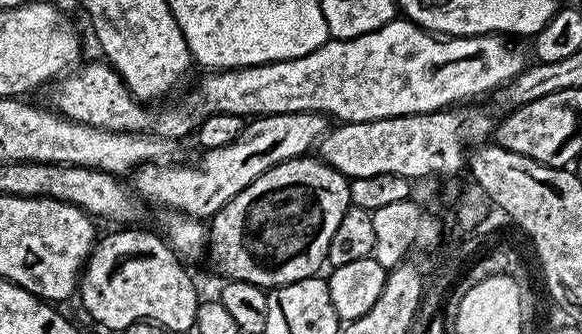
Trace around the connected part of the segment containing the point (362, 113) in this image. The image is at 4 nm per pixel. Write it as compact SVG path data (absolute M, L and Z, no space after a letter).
M394 17L378 31L363 33L354 39L330 38L319 49L303 57L287 61L264 63L254 67L234 67L232 71L214 70L190 89L189 95L182 97L170 107L161 107L157 115L140 99L136 99L121 80L119 73L108 63L86 62L80 69L66 74L60 80L61 88L53 95L52 106L68 119L79 121L108 131L140 131L161 135L165 139L184 140L184 135L192 136L195 128L212 115L231 113L242 117L260 117L279 113L299 113L317 111L320 115L332 117L342 123L366 123L376 119L394 119L400 115L427 115L450 105L461 105L464 99L476 95L485 96L511 81L527 66L525 55L504 35L459 35L438 37L434 32L418 27L404 17Z

